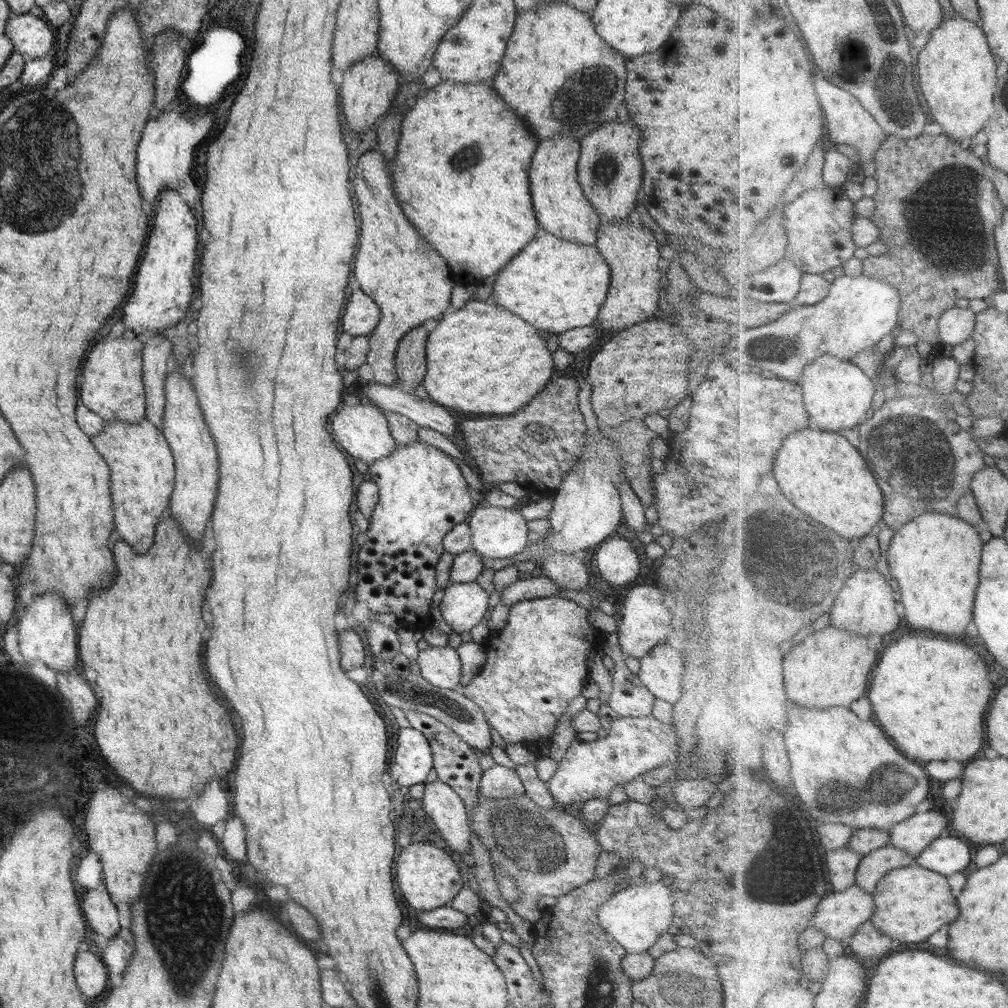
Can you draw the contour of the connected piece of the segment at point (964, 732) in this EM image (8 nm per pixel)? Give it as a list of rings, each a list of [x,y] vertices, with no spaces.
[[[932,632],[904,636],[894,642],[876,670],[876,678],[870,690],[878,722],[884,724],[884,730],[896,738],[899,750],[914,761],[932,762],[936,760],[970,760],[984,748],[986,738],[986,716],[984,710],[990,708],[996,684],[990,680],[990,666],[984,656],[980,656],[964,638],[957,639],[948,635],[936,636]]]

